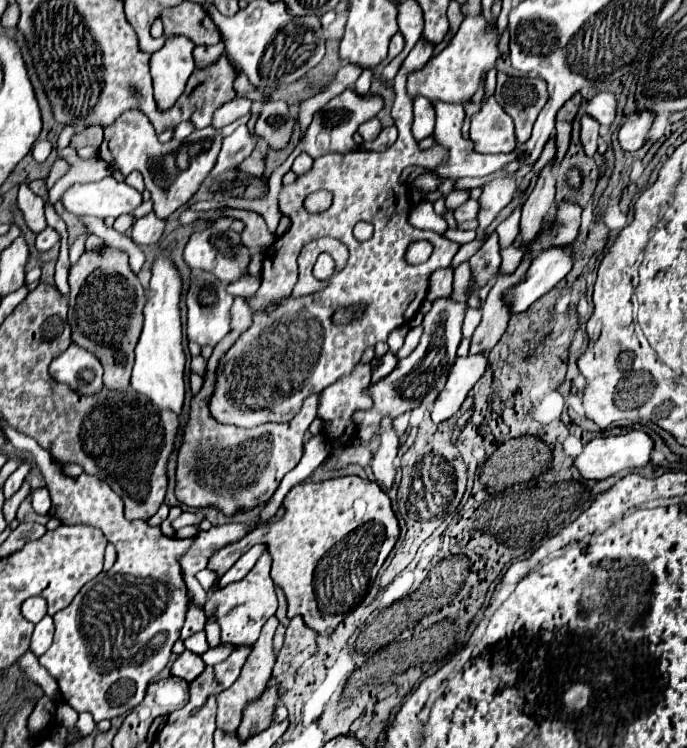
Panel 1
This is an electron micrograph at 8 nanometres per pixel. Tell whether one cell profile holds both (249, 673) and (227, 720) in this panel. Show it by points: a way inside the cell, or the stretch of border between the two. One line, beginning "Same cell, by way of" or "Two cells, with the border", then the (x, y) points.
Same cell, by way of (238, 697)

